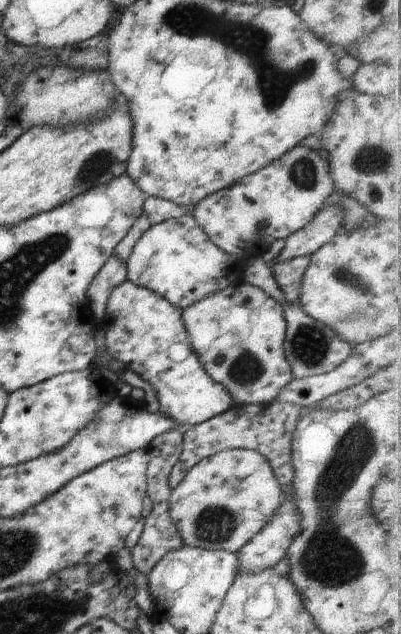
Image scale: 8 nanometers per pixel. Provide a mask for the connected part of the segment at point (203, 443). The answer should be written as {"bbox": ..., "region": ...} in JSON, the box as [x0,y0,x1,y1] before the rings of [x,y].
{"bbox":[169,401,311,489],"region":[[[279,401],[269,403],[268,405],[240,405],[234,403],[223,414],[214,416],[201,424],[187,426],[185,432],[183,432],[183,452],[179,460],[175,463],[175,466],[171,469],[169,486],[174,489],[185,478],[189,470],[200,460],[229,449],[253,449],[260,452],[269,461],[273,469],[273,474],[280,486],[291,485],[294,477],[294,468],[292,465],[292,432],[296,429],[299,419],[308,412],[307,408],[311,408],[311,406],[302,407],[290,402]]]}

